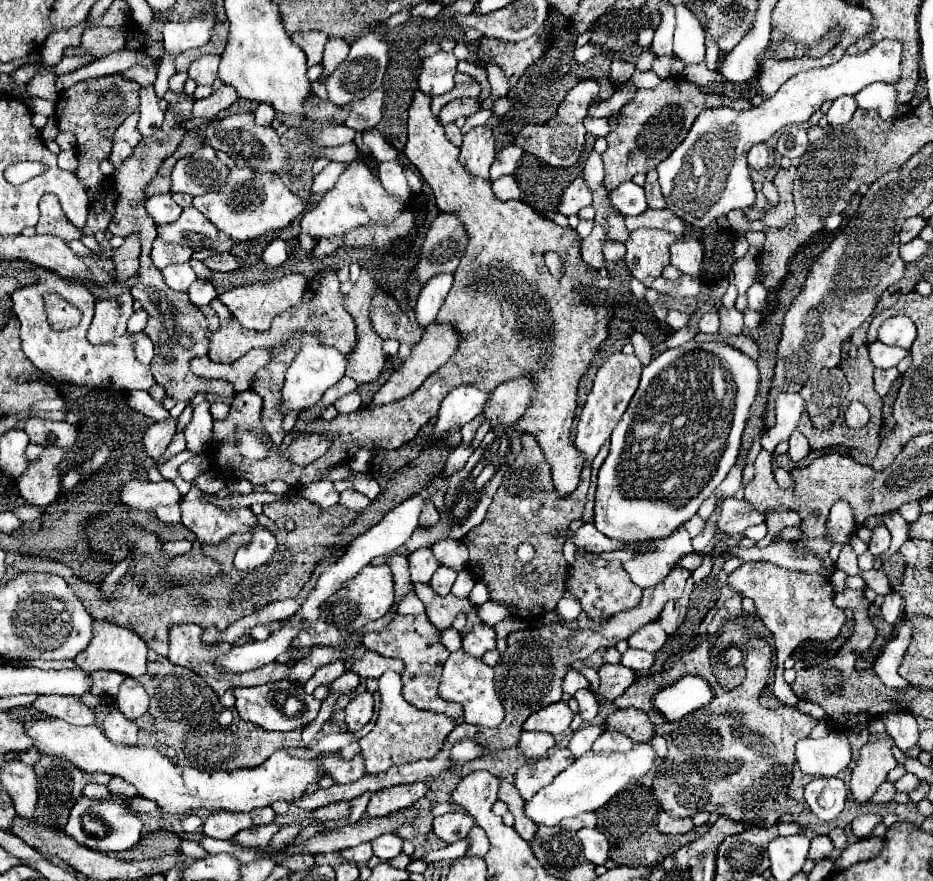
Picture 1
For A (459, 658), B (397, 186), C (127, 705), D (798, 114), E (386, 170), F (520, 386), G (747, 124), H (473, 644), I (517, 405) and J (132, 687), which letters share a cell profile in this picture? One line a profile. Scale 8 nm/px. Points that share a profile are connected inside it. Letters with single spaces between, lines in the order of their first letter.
A
B E
C J
D G
F I
H

